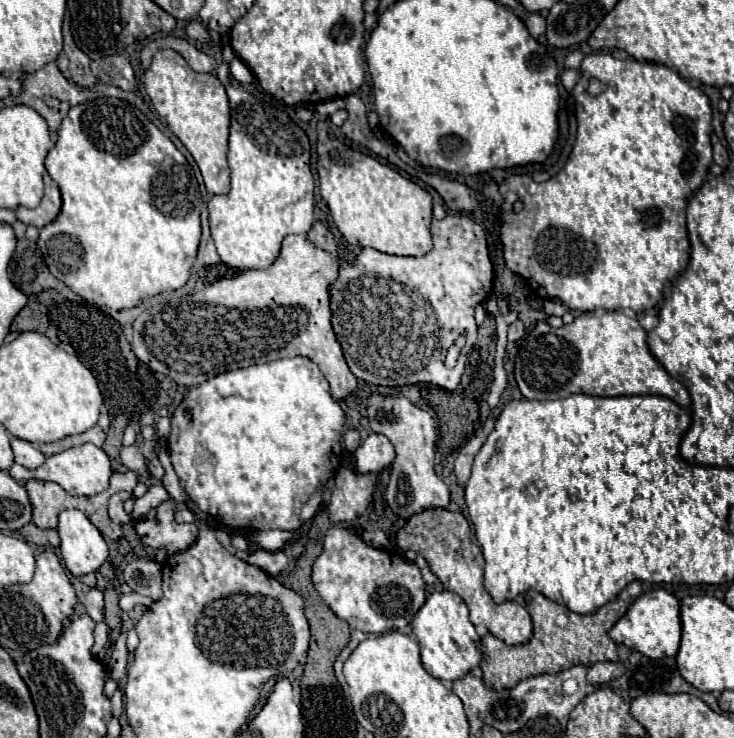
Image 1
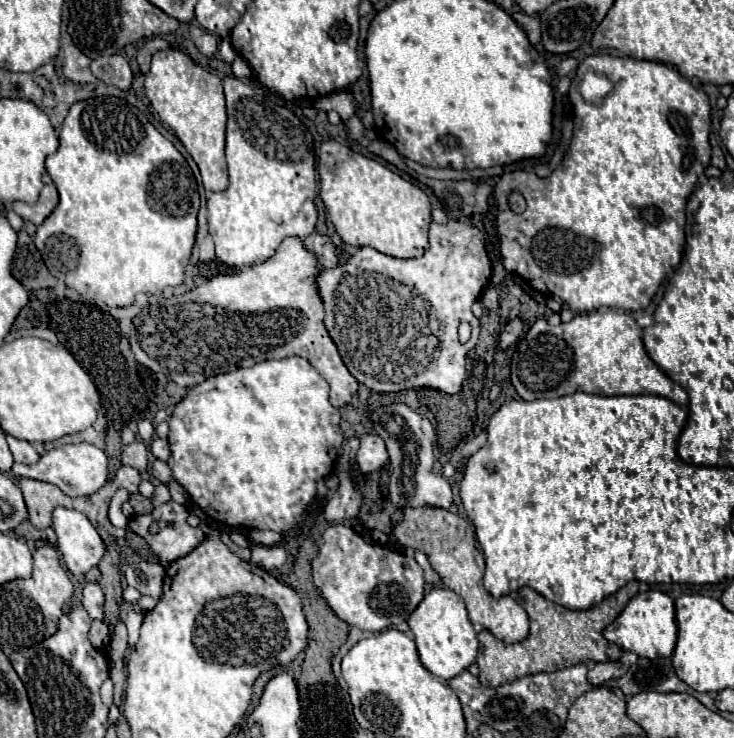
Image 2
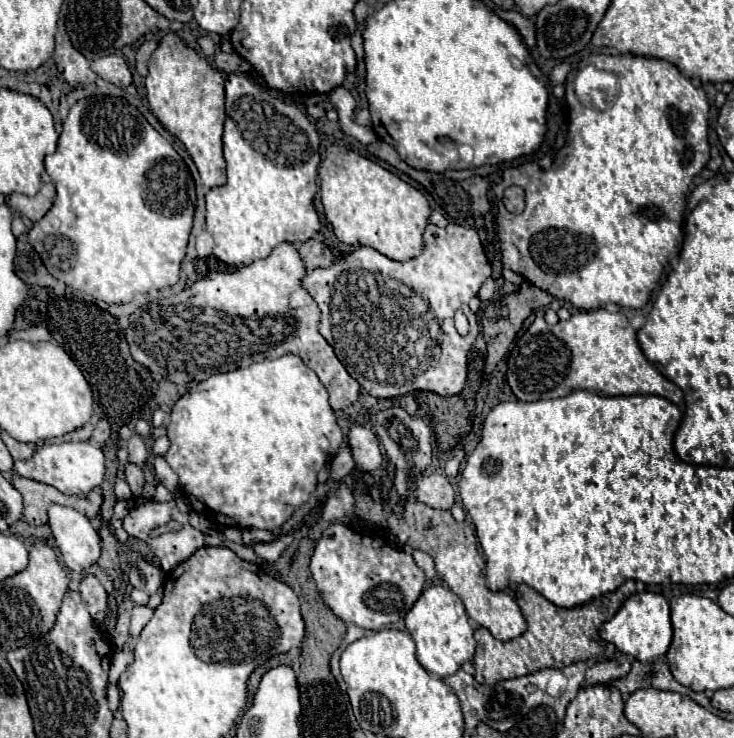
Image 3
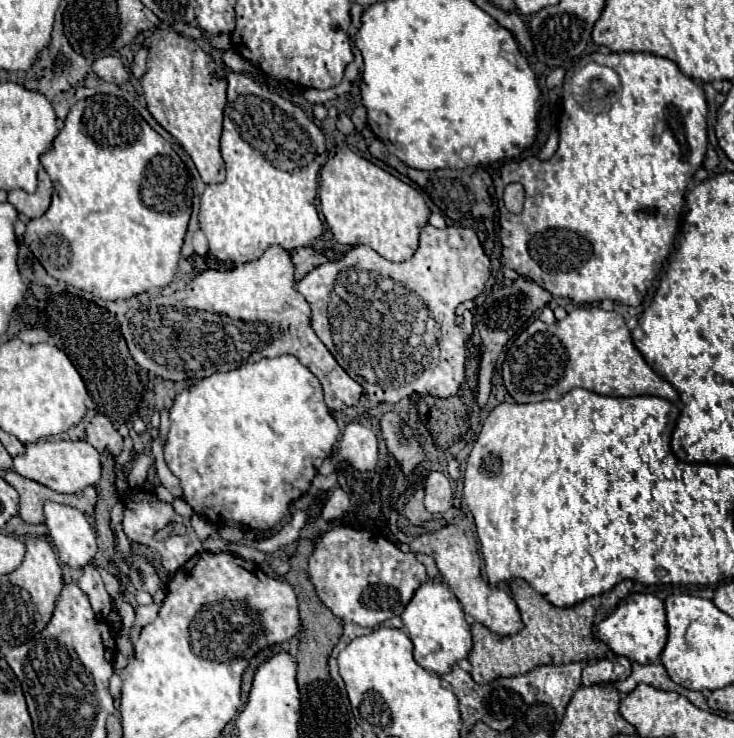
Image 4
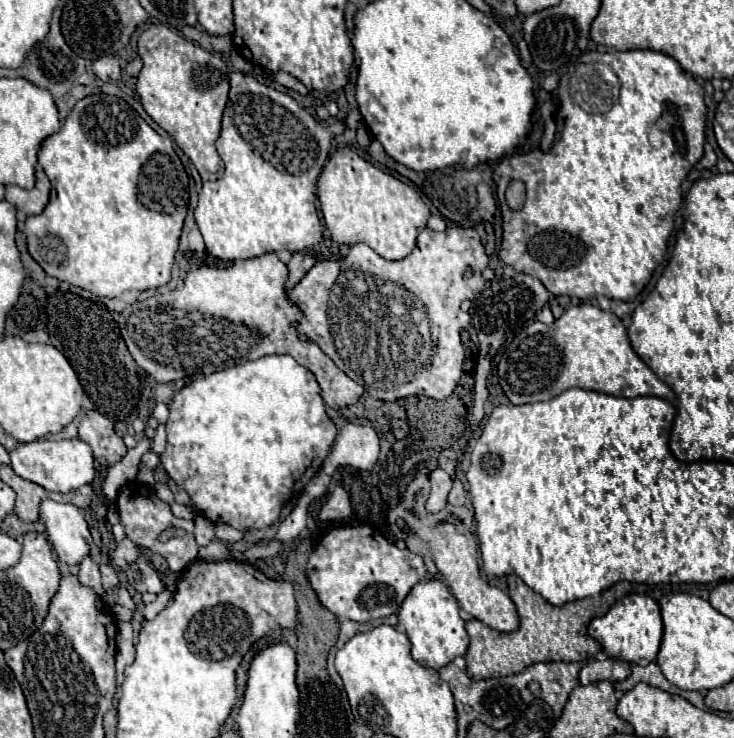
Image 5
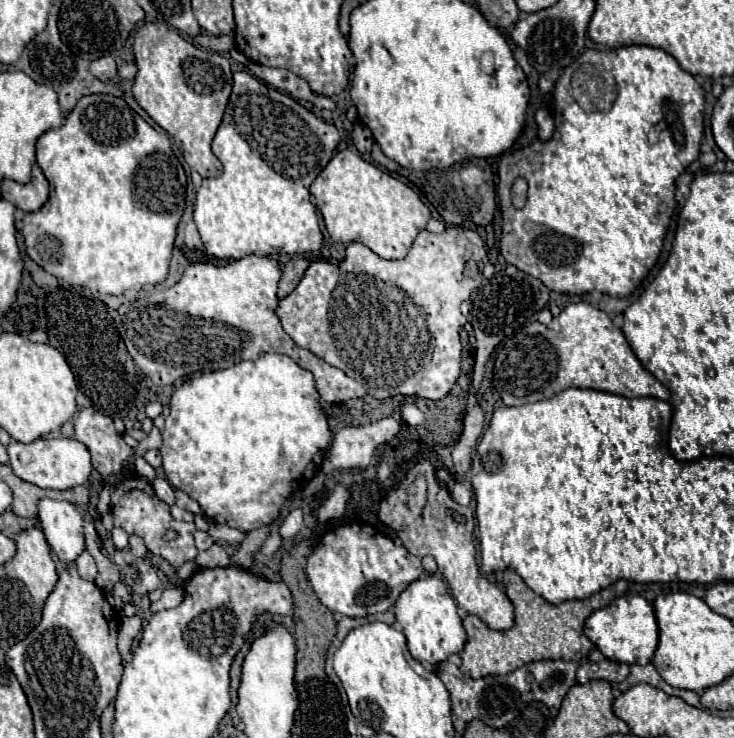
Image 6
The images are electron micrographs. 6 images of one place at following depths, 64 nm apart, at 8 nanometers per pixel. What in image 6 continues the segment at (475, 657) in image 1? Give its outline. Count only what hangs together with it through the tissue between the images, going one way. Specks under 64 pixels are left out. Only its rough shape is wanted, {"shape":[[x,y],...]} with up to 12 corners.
{"shape":[[424,574],[394,604],[410,654],[438,664],[466,630],[448,584]]}

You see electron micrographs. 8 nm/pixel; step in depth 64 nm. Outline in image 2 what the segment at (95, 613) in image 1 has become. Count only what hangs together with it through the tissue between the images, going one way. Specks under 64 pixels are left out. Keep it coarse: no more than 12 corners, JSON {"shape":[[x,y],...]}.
{"shape":[[86,582],[82,606],[94,620],[104,618],[104,590]]}

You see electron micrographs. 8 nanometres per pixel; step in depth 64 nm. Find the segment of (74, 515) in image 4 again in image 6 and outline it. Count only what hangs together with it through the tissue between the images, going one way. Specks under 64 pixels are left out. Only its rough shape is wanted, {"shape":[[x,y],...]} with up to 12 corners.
{"shape":[[44,498],[38,520],[50,548],[72,562],[84,552],[82,514]]}

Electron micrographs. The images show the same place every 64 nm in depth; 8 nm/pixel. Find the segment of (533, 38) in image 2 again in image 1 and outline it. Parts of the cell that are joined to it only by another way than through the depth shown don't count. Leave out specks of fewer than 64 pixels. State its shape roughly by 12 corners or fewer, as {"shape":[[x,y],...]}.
{"shape":[[526,14],[524,24],[532,38],[540,38],[546,20],[540,14]]}

